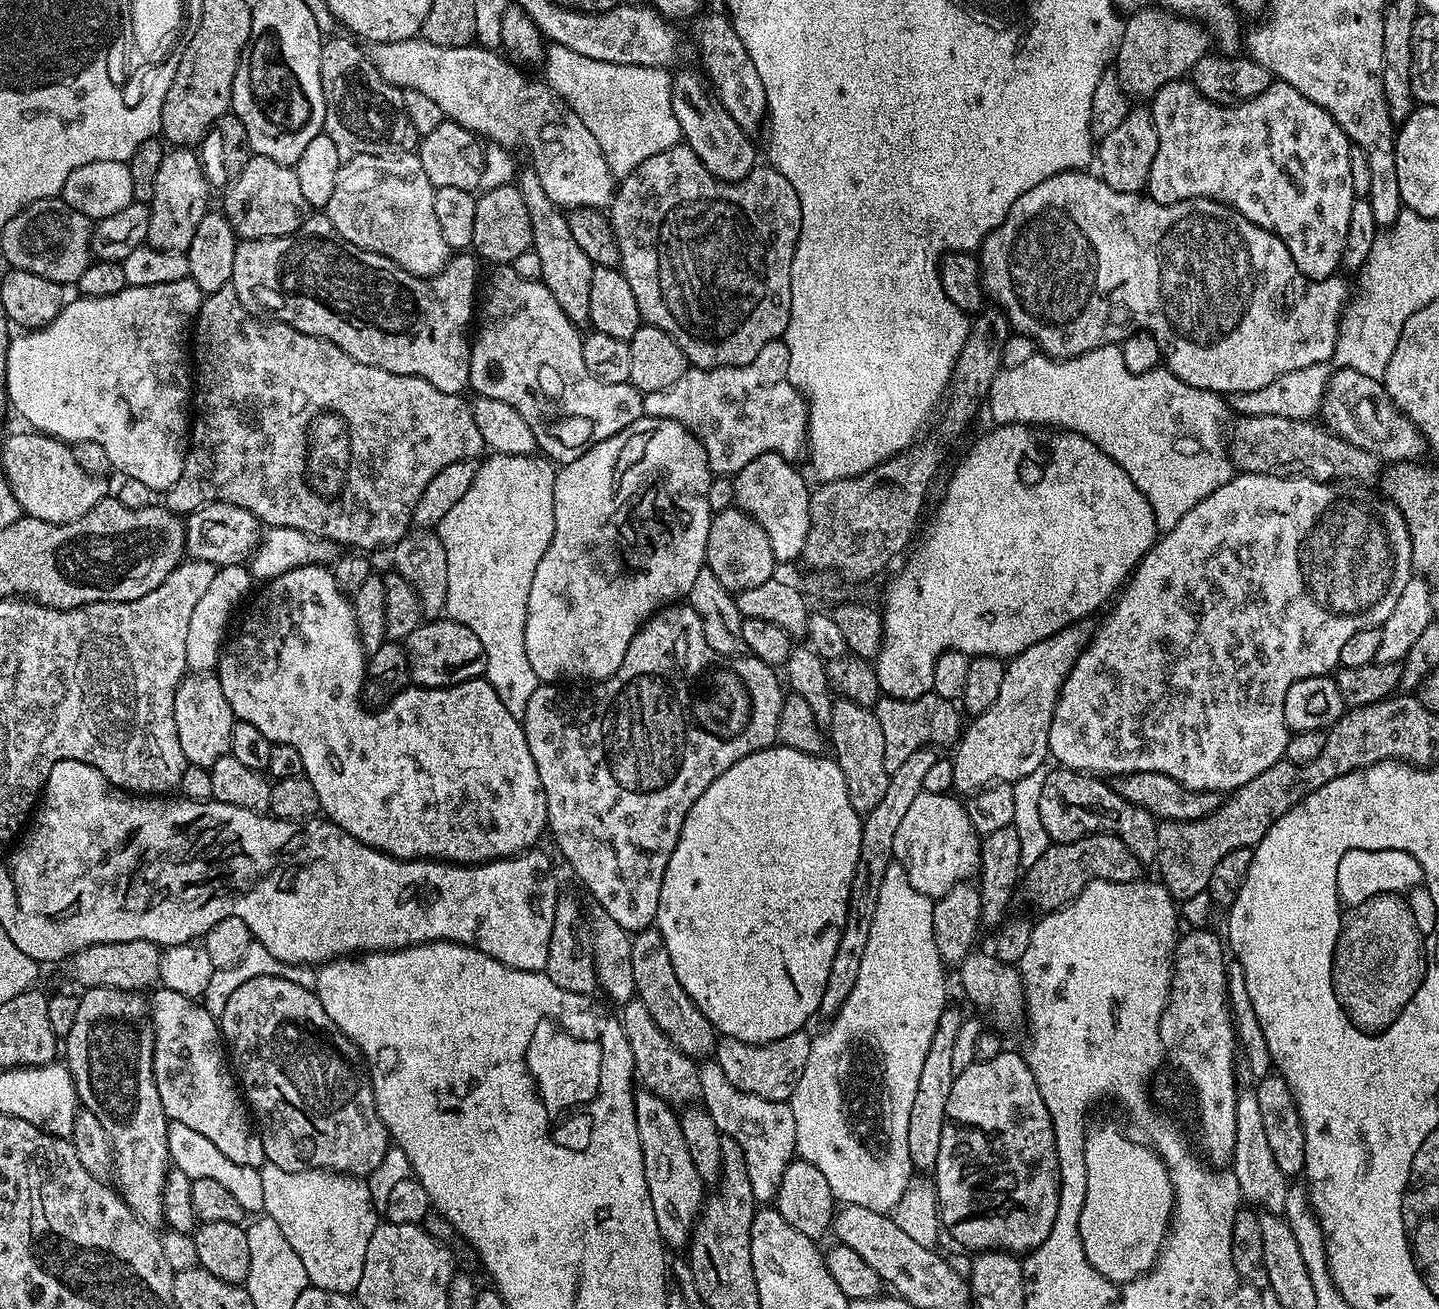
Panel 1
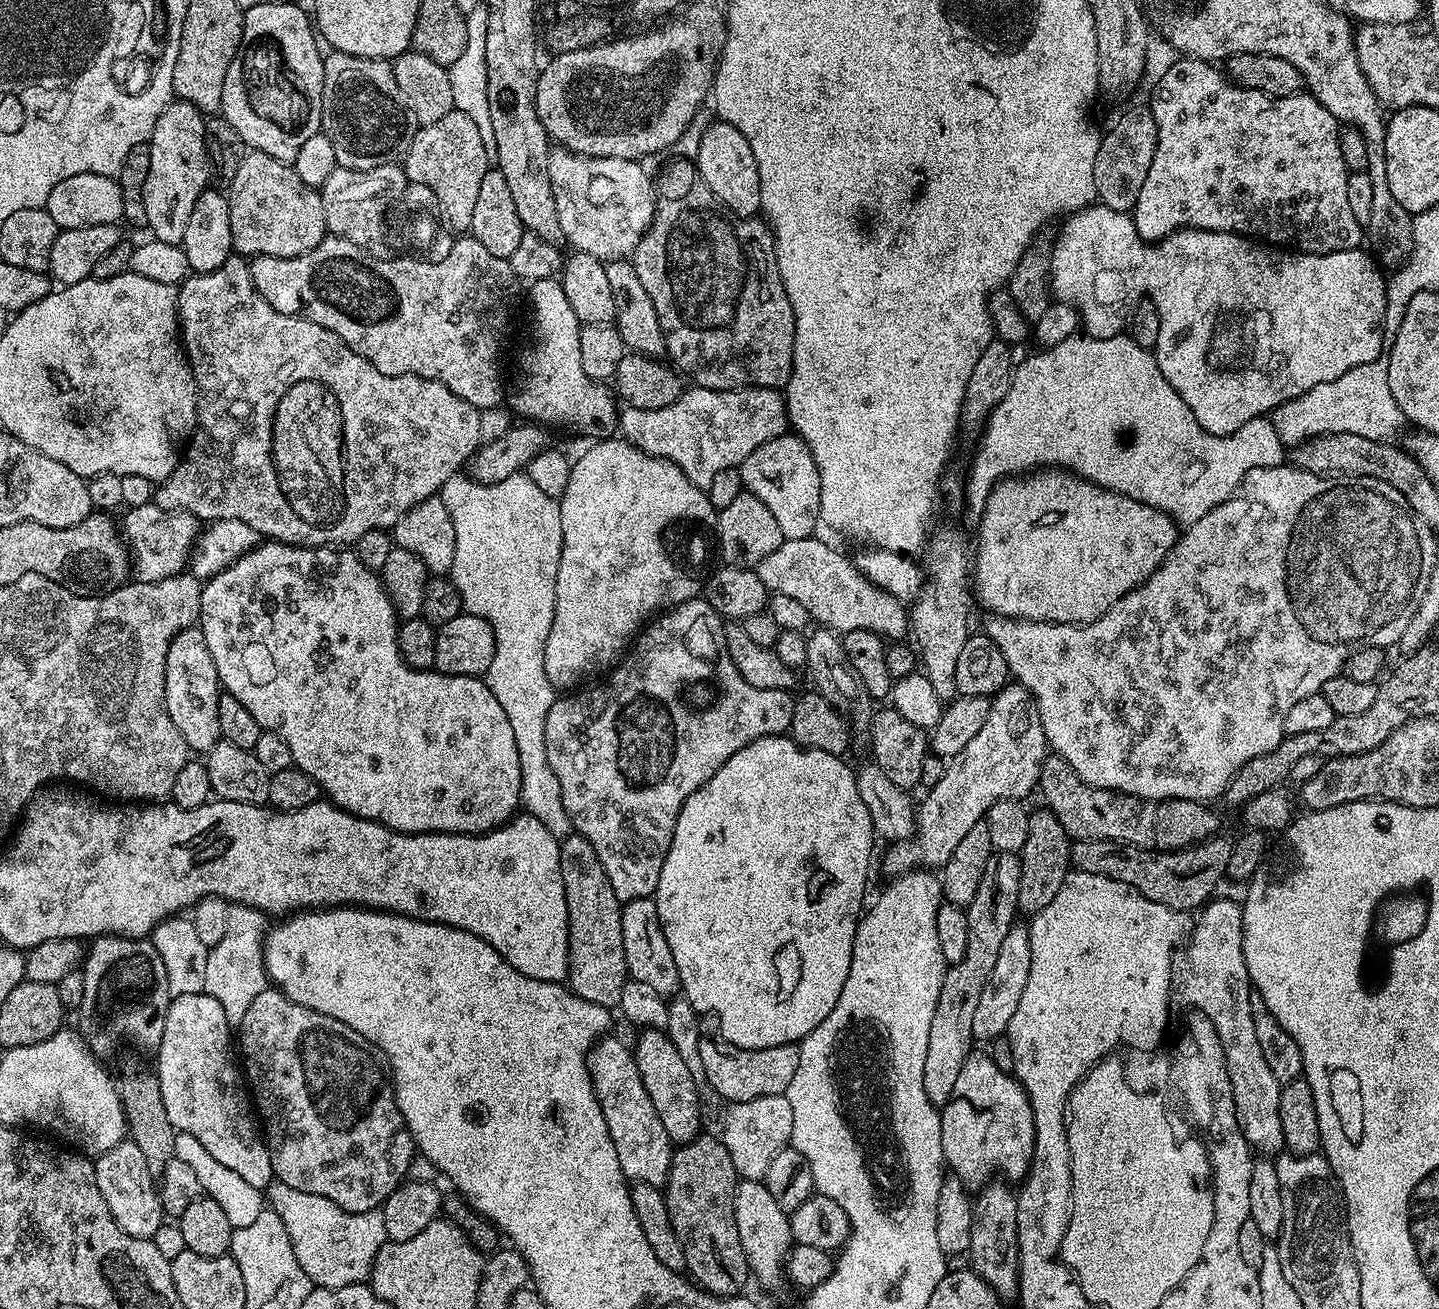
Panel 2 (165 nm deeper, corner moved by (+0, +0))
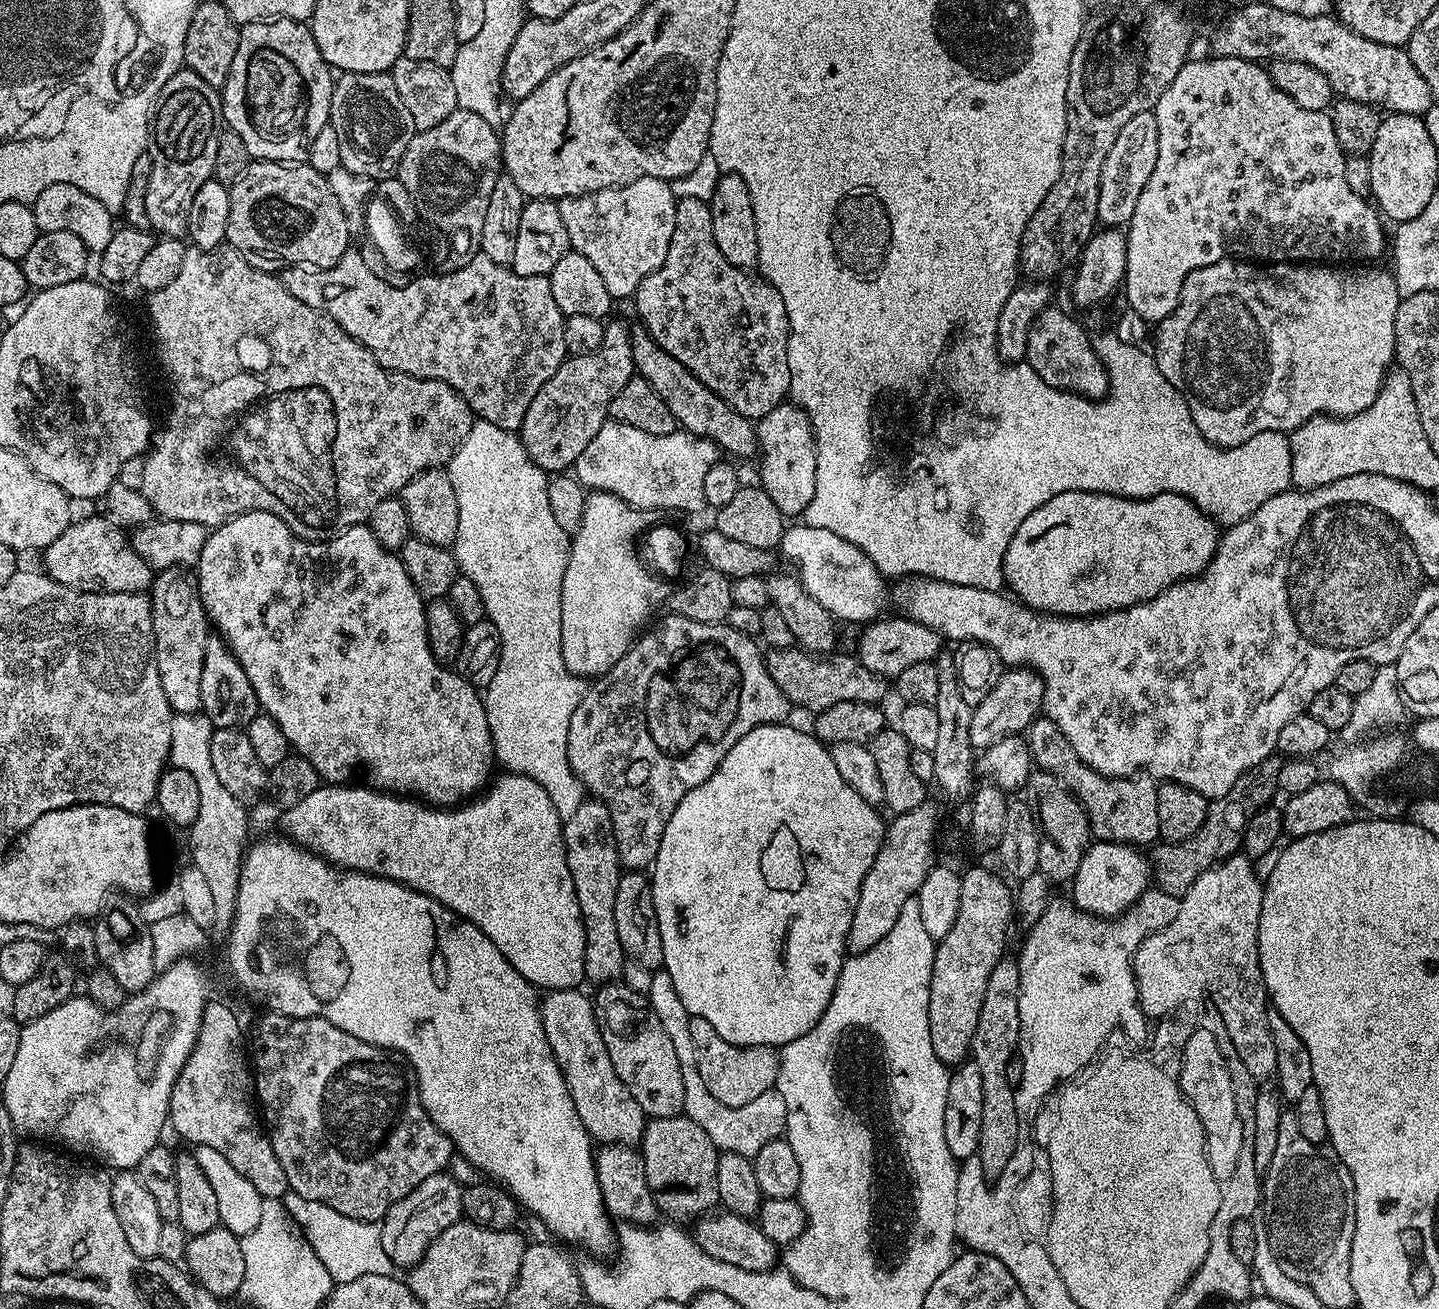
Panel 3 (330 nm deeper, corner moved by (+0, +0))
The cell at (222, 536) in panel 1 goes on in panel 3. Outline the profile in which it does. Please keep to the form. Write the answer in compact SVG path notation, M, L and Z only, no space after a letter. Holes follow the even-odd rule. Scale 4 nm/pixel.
M107 515L88 516L68 525L48 548L43 549L43 571L54 582L79 592L123 592L126 586L151 585L153 569L126 539L125 529Z

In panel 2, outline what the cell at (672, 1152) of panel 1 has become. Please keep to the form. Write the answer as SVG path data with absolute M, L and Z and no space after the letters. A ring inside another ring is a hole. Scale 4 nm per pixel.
M612 1035L601 1036L588 1053L592 1085L602 1118L606 1118L606 1130L610 1130L614 1150L618 1150L618 1166L622 1166L629 1181L660 1188L668 1180L674 1145L654 1111L654 1102L650 1102L650 1094L646 1094L646 1086L642 1086L642 1074L638 1074L633 1049Z

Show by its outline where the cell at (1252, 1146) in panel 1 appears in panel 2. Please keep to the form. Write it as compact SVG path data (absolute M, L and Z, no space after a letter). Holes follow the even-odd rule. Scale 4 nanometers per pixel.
M1213 898L1199 909L1198 915L1195 917L1192 925L1192 930L1196 936L1193 937L1192 946L1185 951L1183 955L1179 955L1179 959L1176 960L1177 966L1182 966L1182 970L1186 974L1186 982L1196 984L1196 1000L1199 1001L1199 1008L1202 1009L1206 1017L1210 1022L1214 1022L1214 1030L1218 1034L1218 1042L1222 1042L1222 1050L1226 1054L1226 1074L1230 1074L1230 1086L1234 1090L1234 1110L1238 1114L1238 1126L1240 1132L1246 1138L1246 1142L1252 1147L1253 1153L1259 1154L1264 1158L1272 1158L1277 1155L1284 1148L1284 1139L1282 1138L1282 1118L1278 1118L1278 1102L1280 1101L1280 1090L1282 1085L1278 1082L1278 1078L1274 1078L1274 1073L1270 1071L1270 1066L1266 1063L1266 1058L1262 1054L1262 1045L1258 1043L1258 1037L1254 1030L1254 1014L1250 1014L1250 994L1254 991L1252 986L1252 980L1248 976L1246 970L1246 958L1244 957L1244 951L1242 950L1242 934L1244 933L1244 910L1239 903L1236 904L1232 900L1219 900L1219 898Z

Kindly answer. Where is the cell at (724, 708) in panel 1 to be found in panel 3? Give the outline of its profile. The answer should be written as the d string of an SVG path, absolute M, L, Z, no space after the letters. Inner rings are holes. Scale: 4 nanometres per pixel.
M671 614L665 615L665 617L661 624L653 623L611 670L604 673L603 676L593 679L587 685L584 697L580 699L574 714L570 718L568 761L574 770L574 774L579 778L585 789L595 799L601 800L608 807L612 833L616 839L616 852L620 856L621 865L628 870L651 869L653 862L656 861L658 846L664 837L666 822L672 820L674 810L682 802L682 798L695 793L697 788L712 778L713 774L719 769L722 758L728 756L728 751L735 748L737 742L743 740L746 734L755 732L762 726L782 724L789 719L790 705L786 694L782 694L782 690L778 690L778 686L774 686L774 678L770 678L770 674L766 670L765 653L753 637L738 634L738 630L731 628L727 622L723 624L694 622L690 618L682 618Z

